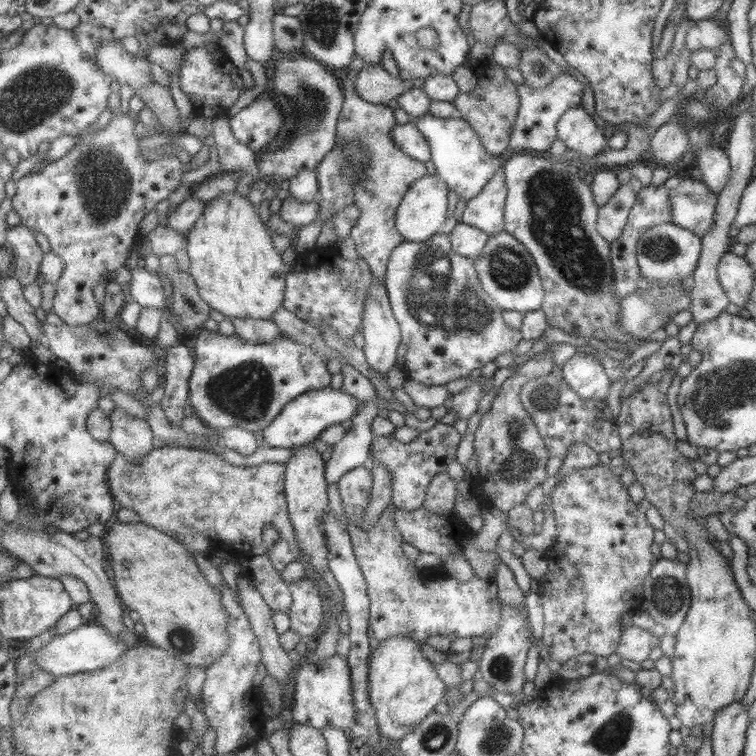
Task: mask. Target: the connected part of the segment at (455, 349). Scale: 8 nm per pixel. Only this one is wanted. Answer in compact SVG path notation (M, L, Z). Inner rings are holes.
M439 232L425 242L405 240L401 243L391 255L386 287L390 293L394 315L402 328L402 341L407 346L407 372L409 378L417 382L429 386L447 385L467 377L474 368L480 368L522 344L519 330L511 330L507 326L502 310L482 288L473 259L455 252L449 234Z

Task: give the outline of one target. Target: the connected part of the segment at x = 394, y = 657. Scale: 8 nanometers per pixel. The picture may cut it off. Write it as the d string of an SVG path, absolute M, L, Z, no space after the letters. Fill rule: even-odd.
M393 636L381 641L373 652L369 674L371 700L384 739L405 739L423 725L447 693L446 683L439 676L435 663L427 660L421 643L409 636Z

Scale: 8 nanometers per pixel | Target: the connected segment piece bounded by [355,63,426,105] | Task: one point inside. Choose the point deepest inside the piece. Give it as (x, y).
(374, 83)

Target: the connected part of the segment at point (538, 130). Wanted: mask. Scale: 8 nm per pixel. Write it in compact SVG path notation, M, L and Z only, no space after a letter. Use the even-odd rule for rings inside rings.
M559 73L543 88L531 88L523 83L516 84L516 92L520 98L520 105L514 127L511 128L510 147L547 155L551 142L556 139L557 119L573 105L580 105L583 86L568 73Z

